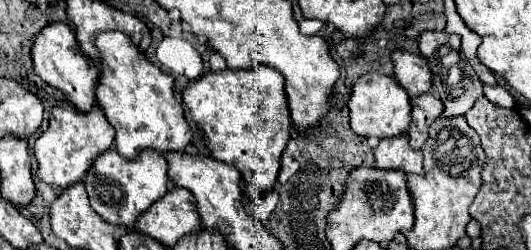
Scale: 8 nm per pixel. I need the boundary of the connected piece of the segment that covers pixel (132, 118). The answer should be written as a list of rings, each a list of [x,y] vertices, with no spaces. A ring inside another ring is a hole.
[[[100,33],[96,47],[102,53],[102,77],[96,99],[108,123],[116,129],[116,151],[126,159],[136,159],[146,149],[156,149],[158,153],[186,151],[188,145],[192,145],[192,129],[182,105],[174,97],[174,79],[150,65],[124,33]]]

